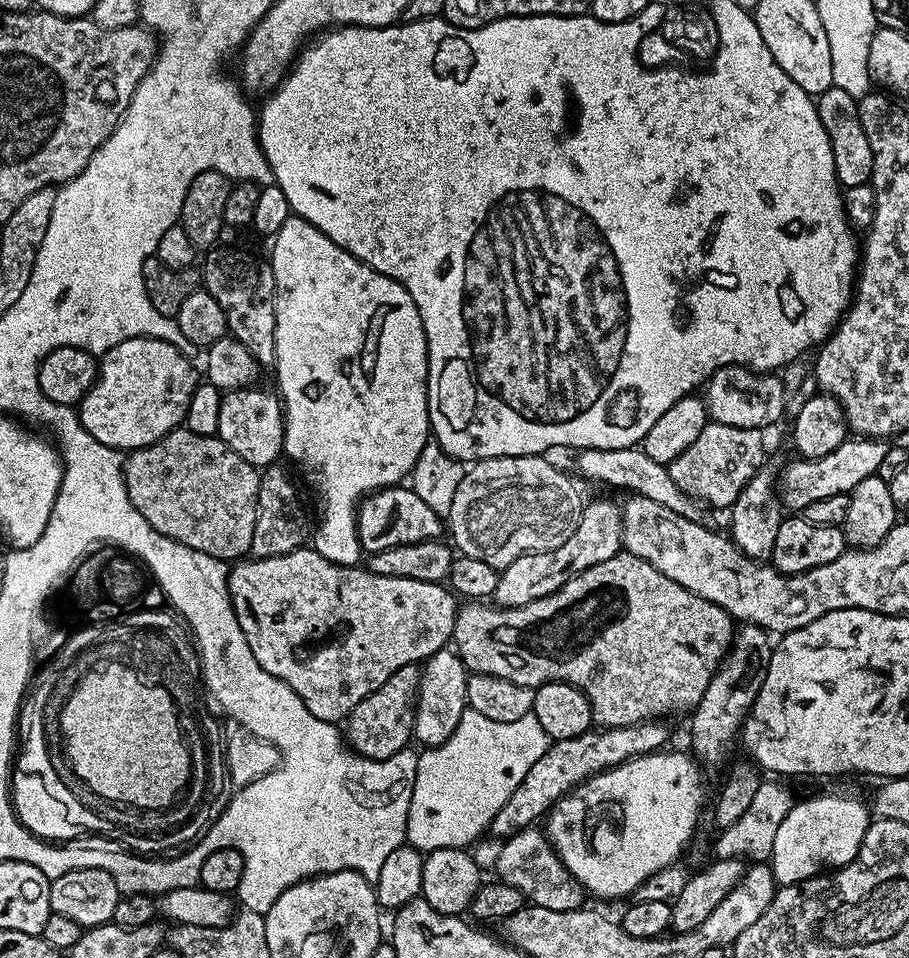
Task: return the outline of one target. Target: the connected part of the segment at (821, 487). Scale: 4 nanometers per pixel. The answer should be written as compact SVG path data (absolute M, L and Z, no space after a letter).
M845 438L842 446L826 454L826 458L792 458L792 461L778 472L778 495L781 505L789 513L800 514L806 506L811 506L821 498L830 498L843 492L852 493L858 482L876 475L878 466L882 466L882 458L886 458L888 447L889 441L884 438Z

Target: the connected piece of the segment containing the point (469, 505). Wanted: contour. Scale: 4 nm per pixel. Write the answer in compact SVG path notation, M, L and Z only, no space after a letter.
M543 455L499 456L477 460L465 471L454 493L454 502L450 502L446 528L452 531L451 543L459 555L478 558L478 562L486 562L486 566L502 570L510 566L510 562L518 562L518 558L531 552L558 550L558 546L562 546L562 542L566 542L570 534L578 530L584 506L585 501L580 500L575 482Z

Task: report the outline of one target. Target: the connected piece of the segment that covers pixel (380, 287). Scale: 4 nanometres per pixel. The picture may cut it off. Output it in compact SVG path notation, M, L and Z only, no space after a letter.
M288 216L282 222L282 230L271 237L272 256L270 263L274 274L274 290L276 291L276 313L274 314L274 346L271 351L276 355L276 388L284 410L284 456L294 463L301 464L308 471L308 480L314 491L320 495L320 532L313 531L310 536L311 547L315 548L322 558L335 564L359 565L362 560L360 539L356 533L356 510L365 496L377 492L379 488L390 488L401 483L400 480L411 473L418 462L422 450L430 443L428 426L428 347L426 346L426 330L422 326L422 318L418 314L418 306L414 306L414 298L394 278L386 278L378 270L366 266L354 254L342 250L322 230L318 230L301 216Z

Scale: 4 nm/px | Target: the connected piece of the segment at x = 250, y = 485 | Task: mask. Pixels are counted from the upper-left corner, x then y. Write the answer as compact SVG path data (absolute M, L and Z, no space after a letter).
M179 427L158 442L127 453L124 462L124 481L130 502L154 526L158 534L177 540L179 544L202 550L216 560L236 562L247 557L254 542L254 522L258 510L260 472L246 458L234 454L220 437L194 434L189 428Z

